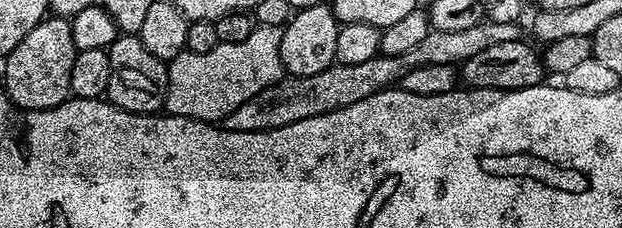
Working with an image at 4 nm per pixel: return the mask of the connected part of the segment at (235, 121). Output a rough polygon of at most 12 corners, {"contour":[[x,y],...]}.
{"contour":[[492,20],[464,31],[431,29],[405,55],[283,76],[221,128],[272,131],[324,115],[408,71],[461,66],[519,26]]}

